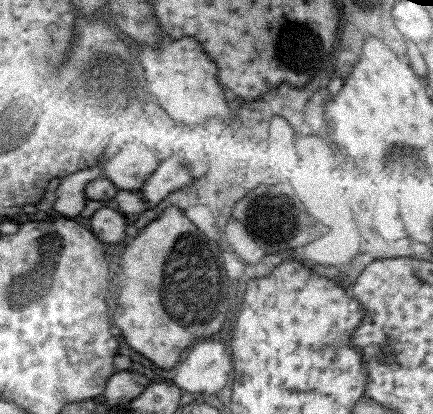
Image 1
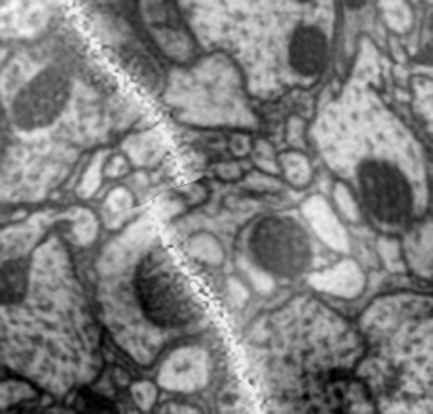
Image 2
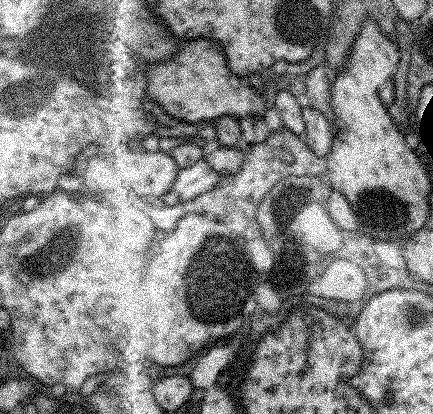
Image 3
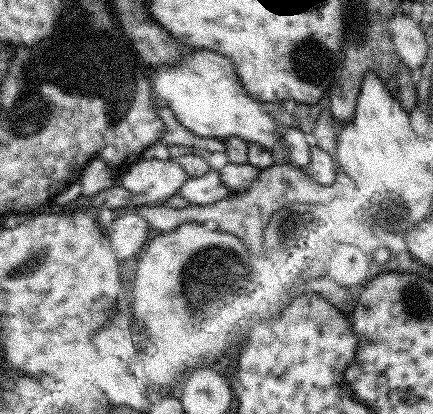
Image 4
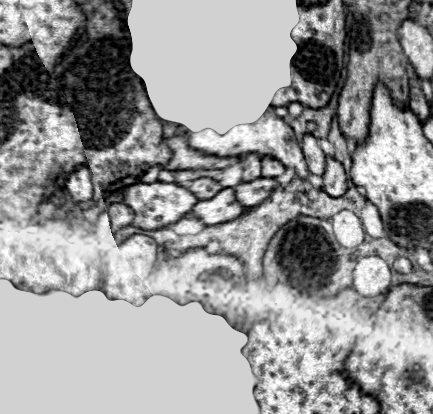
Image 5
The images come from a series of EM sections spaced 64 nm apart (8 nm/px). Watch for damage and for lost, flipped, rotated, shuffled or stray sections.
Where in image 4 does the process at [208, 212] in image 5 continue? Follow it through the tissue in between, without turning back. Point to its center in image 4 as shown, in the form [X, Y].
[202, 191]

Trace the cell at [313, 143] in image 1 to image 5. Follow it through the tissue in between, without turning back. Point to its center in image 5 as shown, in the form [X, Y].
[334, 181]

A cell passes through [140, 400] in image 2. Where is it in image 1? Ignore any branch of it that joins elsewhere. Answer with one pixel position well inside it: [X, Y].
[161, 399]

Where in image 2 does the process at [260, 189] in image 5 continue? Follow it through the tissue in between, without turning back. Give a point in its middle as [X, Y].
[195, 193]

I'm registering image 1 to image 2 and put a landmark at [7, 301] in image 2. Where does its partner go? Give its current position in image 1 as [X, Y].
[24, 304]

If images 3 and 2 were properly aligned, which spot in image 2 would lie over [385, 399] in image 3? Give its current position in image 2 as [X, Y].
[384, 394]

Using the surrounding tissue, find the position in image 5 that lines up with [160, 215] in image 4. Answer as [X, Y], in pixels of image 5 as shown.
[167, 237]

